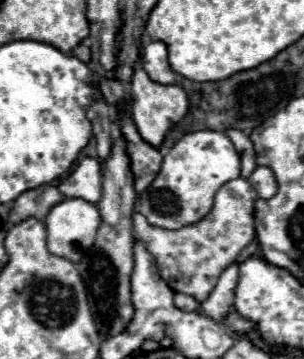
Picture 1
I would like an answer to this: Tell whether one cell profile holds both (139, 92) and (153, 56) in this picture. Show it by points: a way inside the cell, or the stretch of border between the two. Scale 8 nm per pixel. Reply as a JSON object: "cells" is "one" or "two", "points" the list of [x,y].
{"cells":"two","points":[[140,66],[144,68],[144,70],[146,70],[148,76],[154,82],[159,82],[160,84],[176,84]]}

